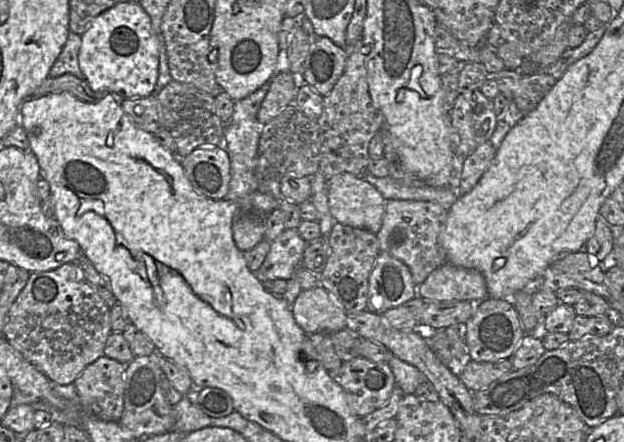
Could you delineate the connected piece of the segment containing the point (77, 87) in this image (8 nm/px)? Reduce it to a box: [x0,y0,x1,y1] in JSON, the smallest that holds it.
[33,74,101,102]

